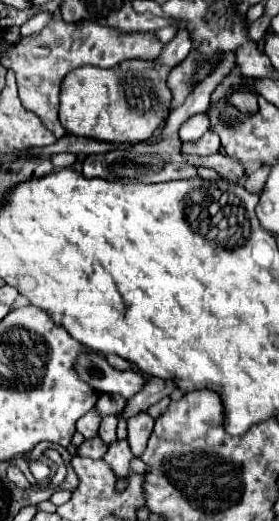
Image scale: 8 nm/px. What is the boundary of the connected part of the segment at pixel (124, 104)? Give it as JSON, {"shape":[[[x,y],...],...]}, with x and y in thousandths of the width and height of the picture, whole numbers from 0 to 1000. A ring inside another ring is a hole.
{"shape":[[[645,52],[638,67],[595,90],[631,90],[631,106],[588,98],[559,117],[509,117],[509,140],[459,140],[459,155],[437,152],[423,132],[358,132],[337,125],[258,132],[219,159],[211,228],[222,244],[258,259],[387,274],[509,274],[538,267],[552,248],[602,225],[609,179],[595,167],[595,148],[609,132],[681,102],[681,60]],[[566,175],[595,175],[595,182],[566,182]]]}

